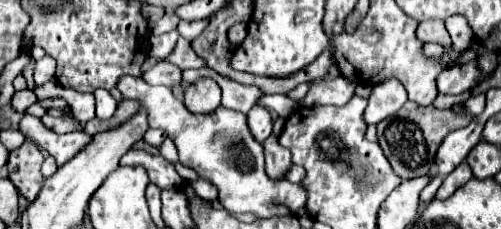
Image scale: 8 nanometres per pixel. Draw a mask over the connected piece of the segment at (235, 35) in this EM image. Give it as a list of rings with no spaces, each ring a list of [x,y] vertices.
[[[246,22],[234,24],[234,26],[228,30],[228,40],[230,40],[234,46],[238,46],[246,36],[248,36],[248,26],[246,26]]]

